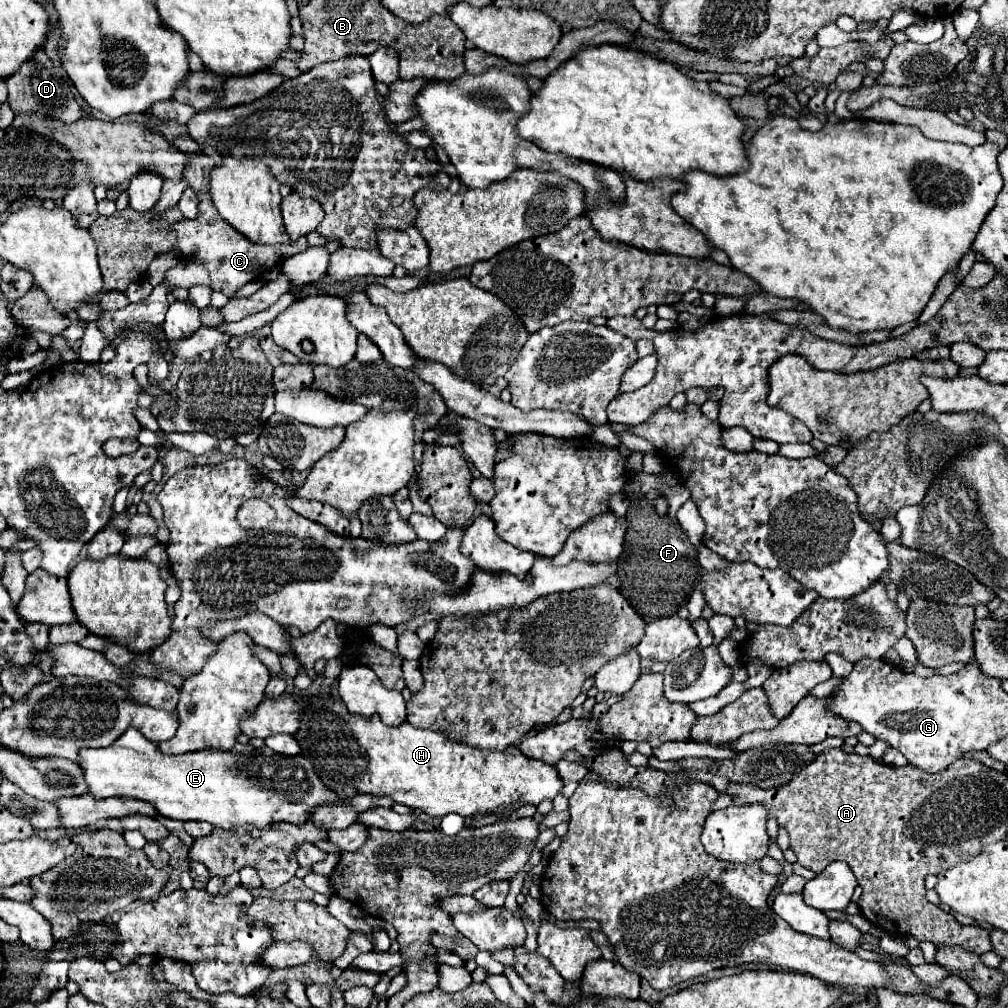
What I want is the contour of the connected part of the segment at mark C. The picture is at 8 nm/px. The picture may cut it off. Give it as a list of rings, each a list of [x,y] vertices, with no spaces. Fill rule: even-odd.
[[[186,155],[186,157],[190,159],[190,165],[184,171],[184,179],[196,191],[200,203],[198,203],[198,215],[194,219],[180,219],[178,223],[172,225],[172,229],[176,231],[176,247],[174,249],[178,253],[182,253],[186,259],[208,269],[210,287],[214,291],[220,291],[226,297],[234,297],[240,287],[258,279],[264,271],[276,267],[282,261],[282,257],[276,251],[276,247],[268,247],[268,245],[260,245],[260,243],[252,243],[252,241],[244,239],[234,227],[230,227],[218,215],[218,211],[210,199],[210,171],[214,169],[214,165],[218,161],[208,155]]]

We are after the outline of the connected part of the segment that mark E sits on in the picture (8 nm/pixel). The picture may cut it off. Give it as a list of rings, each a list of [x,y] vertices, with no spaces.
[[[128,729],[112,747],[80,751],[88,791],[100,797],[132,797],[158,809],[162,817],[180,821],[206,821],[230,831],[240,825],[264,829],[272,823],[304,825],[320,805],[336,805],[342,799],[324,787],[312,763],[302,757],[284,757],[238,743],[230,751],[194,751],[164,755],[156,743],[148,743],[136,729]]]

